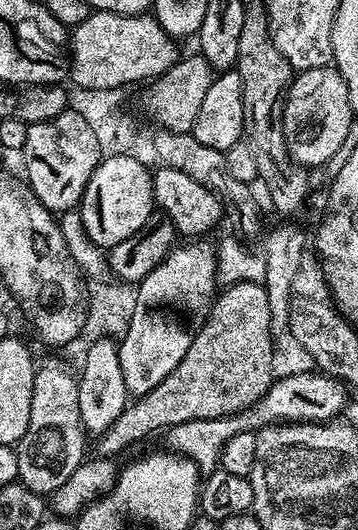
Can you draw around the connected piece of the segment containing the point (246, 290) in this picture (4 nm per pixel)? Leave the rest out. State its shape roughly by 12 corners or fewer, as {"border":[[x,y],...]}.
{"border":[[261,282],[214,299],[183,362],[100,437],[113,458],[272,386]]}

